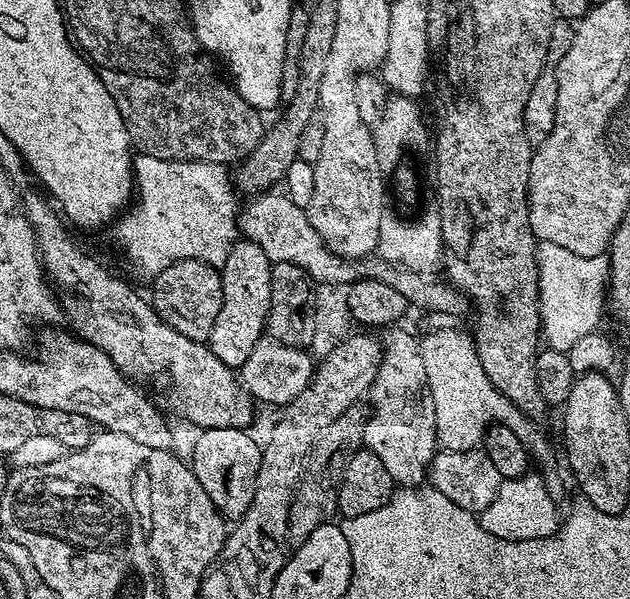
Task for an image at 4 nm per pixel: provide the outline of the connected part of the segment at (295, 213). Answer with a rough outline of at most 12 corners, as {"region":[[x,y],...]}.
{"region":[[285,194],[251,199],[241,235],[318,284],[388,282],[407,305],[465,314],[468,297],[377,254],[337,256]]}

